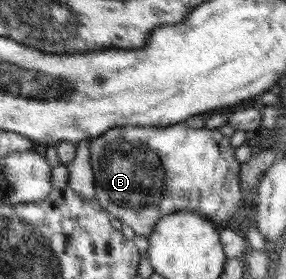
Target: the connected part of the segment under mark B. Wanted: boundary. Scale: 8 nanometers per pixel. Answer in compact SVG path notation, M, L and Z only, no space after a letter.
M183 122L168 126L168 128L126 128L126 126L111 128L90 144L90 157L92 158L94 176L96 177L96 200L103 209L109 211L110 218L118 218L122 225L128 225L136 234L142 234L145 237L154 230L158 220L172 213L180 211L193 212L214 224L223 224L232 218L233 212L236 212L238 208L242 208L242 206L250 207L250 198L240 188L239 180L241 178L239 178L239 172L242 163L238 163L238 160L236 160L236 149L232 148L230 138L222 135L220 129L190 128Z

